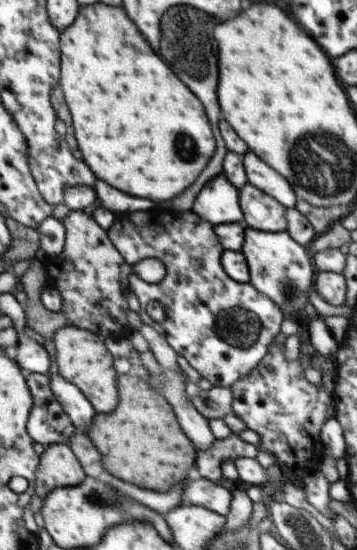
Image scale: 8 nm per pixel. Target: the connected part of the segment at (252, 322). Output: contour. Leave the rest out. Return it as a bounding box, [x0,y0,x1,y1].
[107,209,286,387]

